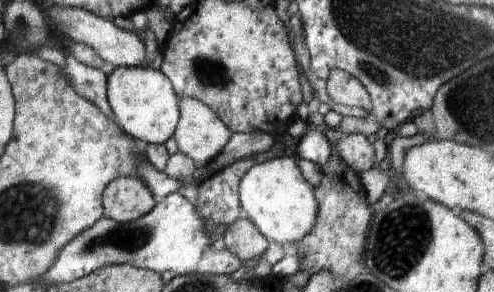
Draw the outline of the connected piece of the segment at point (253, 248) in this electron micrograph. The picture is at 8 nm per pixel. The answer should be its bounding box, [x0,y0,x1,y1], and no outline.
[224,217,270,265]

